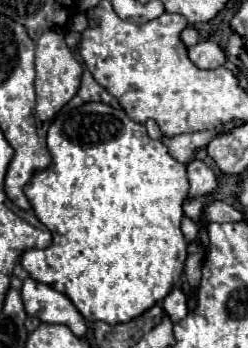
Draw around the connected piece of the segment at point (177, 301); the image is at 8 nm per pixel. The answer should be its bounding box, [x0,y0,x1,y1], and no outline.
[163,287,187,323]

